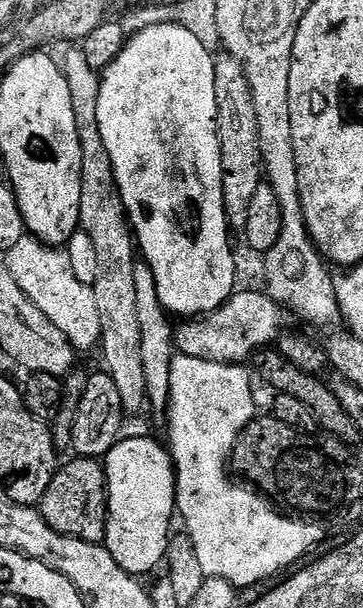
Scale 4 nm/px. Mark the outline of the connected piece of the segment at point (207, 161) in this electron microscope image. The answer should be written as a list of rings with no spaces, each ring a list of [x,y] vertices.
[[[162,25],[150,27],[131,36],[120,55],[100,75],[100,103],[96,107],[96,119],[100,123],[100,139],[104,139],[104,147],[108,147],[108,159],[112,159],[112,171],[116,175],[118,190],[126,208],[126,216],[130,218],[130,227],[136,238],[137,248],[144,256],[145,264],[150,266],[156,279],[156,291],[167,314],[178,316],[178,319],[193,319],[203,313],[211,313],[222,306],[236,292],[235,264],[233,262],[232,230],[226,219],[224,203],[224,187],[222,186],[222,164],[220,163],[220,139],[218,138],[218,108],[216,107],[216,67],[215,54],[204,49],[199,39],[184,27],[178,25]]]

